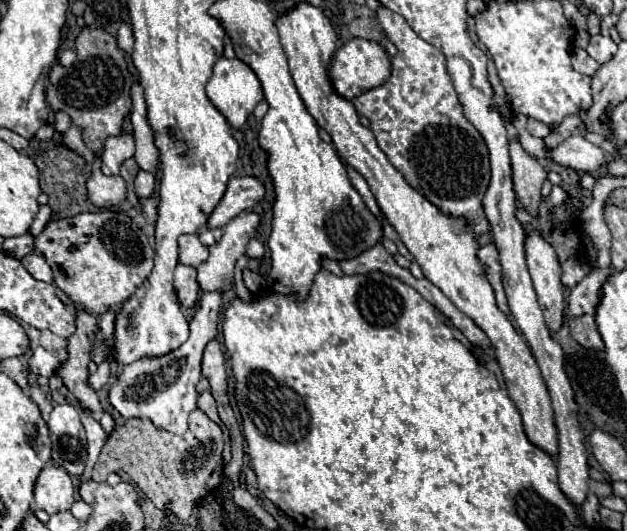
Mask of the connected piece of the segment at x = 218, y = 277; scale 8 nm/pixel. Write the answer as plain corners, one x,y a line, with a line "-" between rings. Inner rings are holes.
254,211
240,213
224,227
220,243
210,247
210,257
198,267
200,291
228,291
234,287
234,263
244,255
250,239
256,237
260,215

